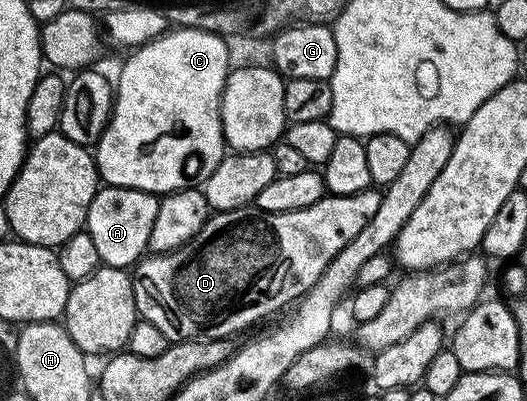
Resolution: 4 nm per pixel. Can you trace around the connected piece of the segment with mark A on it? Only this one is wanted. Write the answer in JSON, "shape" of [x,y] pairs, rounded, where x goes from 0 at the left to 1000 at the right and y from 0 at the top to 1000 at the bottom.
{"shape":[[[224,461],[186,469],[180,496],[173,496],[173,516],[165,526],[159,579],[169,581],[180,603],[194,663],[243,673],[277,638],[287,596],[287,566],[294,566],[304,514],[296,481]]]}

